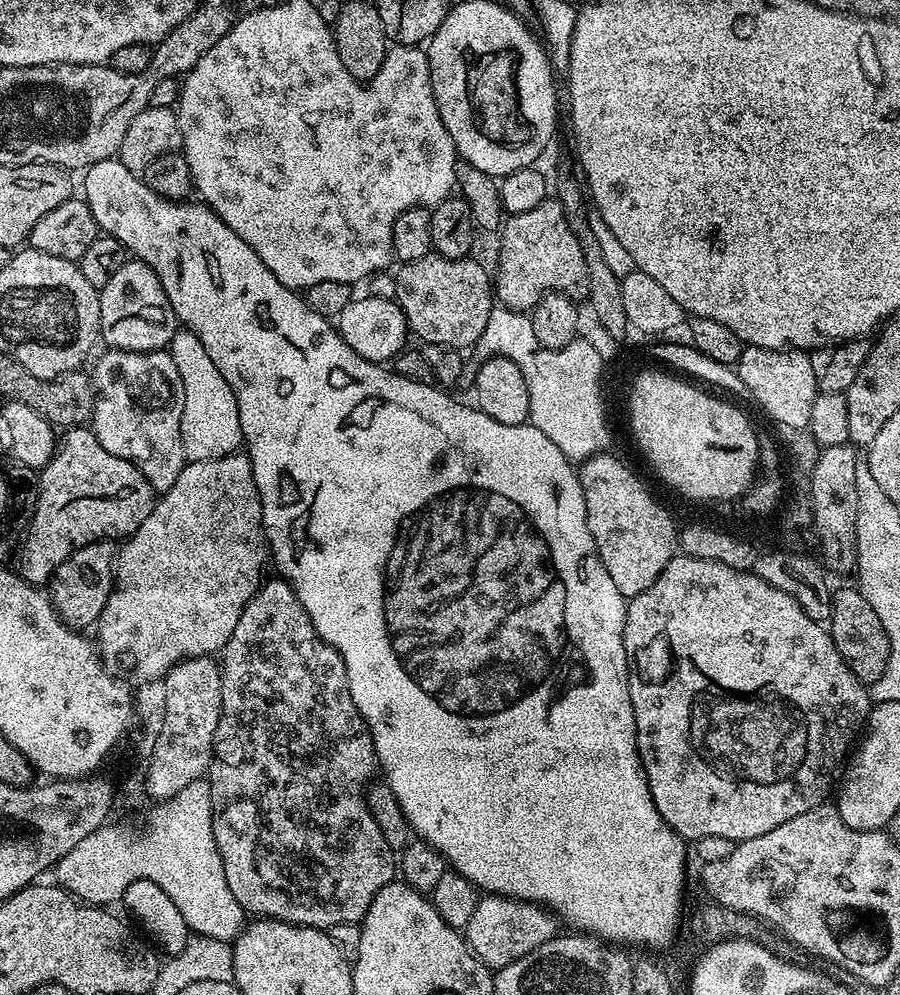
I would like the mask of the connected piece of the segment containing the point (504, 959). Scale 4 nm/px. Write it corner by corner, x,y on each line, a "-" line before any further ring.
488,894
481,898
478,906
474,906
474,915
462,929
462,935
481,964
499,970
530,954
557,935
558,928
555,923
557,921
541,905
510,896

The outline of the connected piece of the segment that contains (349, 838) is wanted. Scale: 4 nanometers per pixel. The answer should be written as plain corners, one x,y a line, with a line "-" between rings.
283,578
275,579
265,579
259,590
250,598
250,602
246,602
242,618
238,618
238,626
234,626
234,634
230,634
230,642
226,642
222,649
222,710
218,718
218,730
214,734
212,761
209,762
206,773
212,799
214,842
218,846
218,854
226,870
226,886
230,886
230,894
234,894
234,898
244,907
245,913
256,918
301,924
303,928
333,930
332,928
338,927
339,924
356,926
363,920
370,902
374,900
374,894
378,894
382,886
393,883
398,872
397,853
393,852
392,847
386,842
378,822
374,822
365,793
362,791
373,779
372,771
377,771
376,751
366,722
358,706
354,706
344,660
325,640
320,639
306,614
304,603
296,597
288,581

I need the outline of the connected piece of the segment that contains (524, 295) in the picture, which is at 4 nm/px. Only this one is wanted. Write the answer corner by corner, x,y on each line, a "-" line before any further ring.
556,198
542,201
526,214
508,216
500,235
500,273
494,276
494,296
503,307
527,313
548,292
571,293
587,281
580,237
573,231

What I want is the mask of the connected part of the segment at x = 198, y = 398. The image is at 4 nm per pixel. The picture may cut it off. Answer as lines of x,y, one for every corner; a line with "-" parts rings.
187,330
176,331
172,336
170,351
176,357
178,374
182,374
184,409
180,429
185,457
193,461
233,455
241,447
244,438
234,390
230,390
218,366
214,366
214,358
206,354
206,346
202,346
194,333

